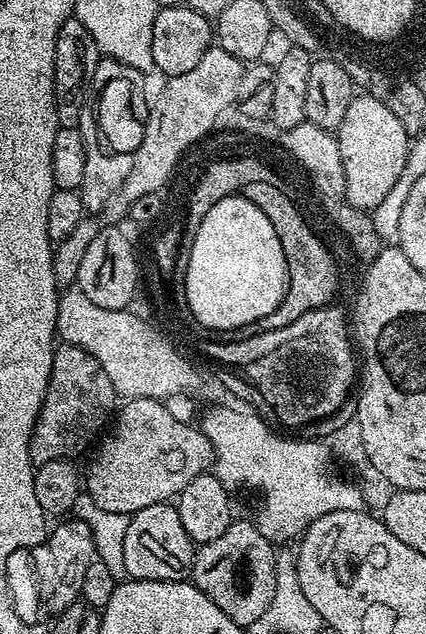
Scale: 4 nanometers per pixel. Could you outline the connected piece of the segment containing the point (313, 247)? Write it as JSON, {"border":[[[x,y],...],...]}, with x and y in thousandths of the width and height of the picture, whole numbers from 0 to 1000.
{"border":[[[601,289],[582,292],[568,309],[601,322],[601,326],[627,339],[671,404],[671,462],[662,467],[660,478],[636,494],[620,497],[620,503],[610,503],[613,519],[646,522],[648,517],[671,516],[678,506],[700,498],[700,494],[756,479],[768,468],[775,468],[777,456],[784,454],[784,424],[777,424],[775,405],[761,396],[739,361],[718,361],[700,336],[690,333],[685,320],[653,298]]]}

